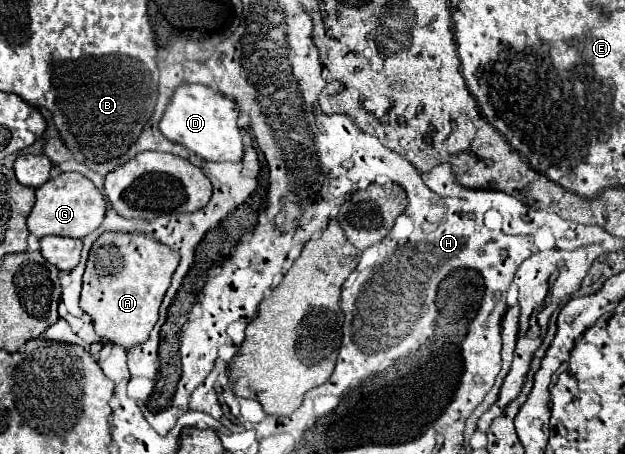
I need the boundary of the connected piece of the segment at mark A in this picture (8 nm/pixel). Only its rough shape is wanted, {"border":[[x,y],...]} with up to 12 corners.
{"border":[[103,233],[81,309],[125,351],[145,343],[179,255]]}

